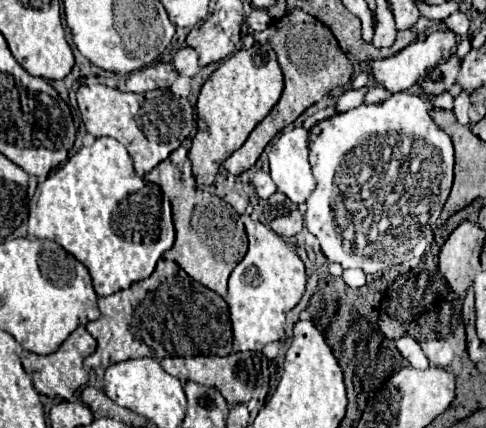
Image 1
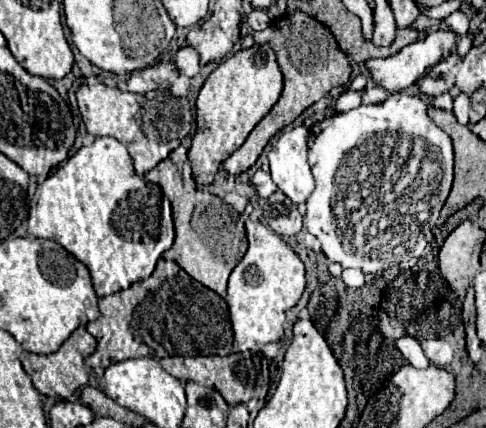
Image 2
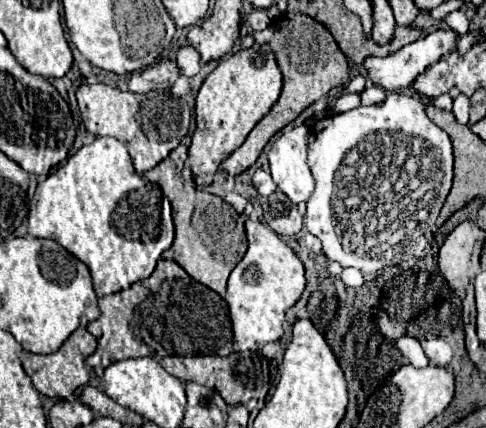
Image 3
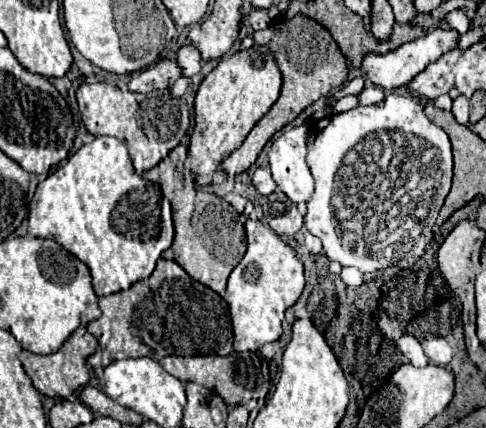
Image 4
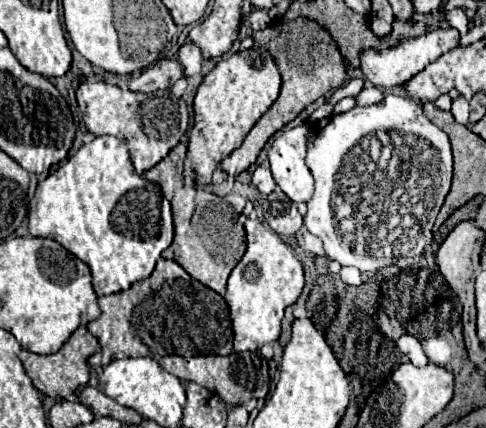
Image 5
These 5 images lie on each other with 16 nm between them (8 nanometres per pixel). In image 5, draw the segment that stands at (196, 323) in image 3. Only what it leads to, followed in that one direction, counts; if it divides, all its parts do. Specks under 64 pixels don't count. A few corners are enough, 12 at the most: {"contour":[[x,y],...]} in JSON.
{"contour":[[174,260],[98,298],[90,365],[232,352],[226,300]]}

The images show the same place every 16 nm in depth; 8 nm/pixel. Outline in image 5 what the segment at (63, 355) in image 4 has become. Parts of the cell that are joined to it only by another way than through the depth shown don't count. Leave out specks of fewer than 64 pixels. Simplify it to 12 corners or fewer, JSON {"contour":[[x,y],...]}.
{"contour":[[86,326],[48,356],[20,352],[26,374],[50,398],[88,382],[98,340]]}

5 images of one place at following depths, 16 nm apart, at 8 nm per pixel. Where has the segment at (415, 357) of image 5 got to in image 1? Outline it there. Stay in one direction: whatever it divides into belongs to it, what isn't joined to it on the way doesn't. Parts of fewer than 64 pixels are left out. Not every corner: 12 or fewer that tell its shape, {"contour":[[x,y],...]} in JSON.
{"contour":[[410,336],[396,340],[396,348],[414,368],[430,366],[420,344]]}

